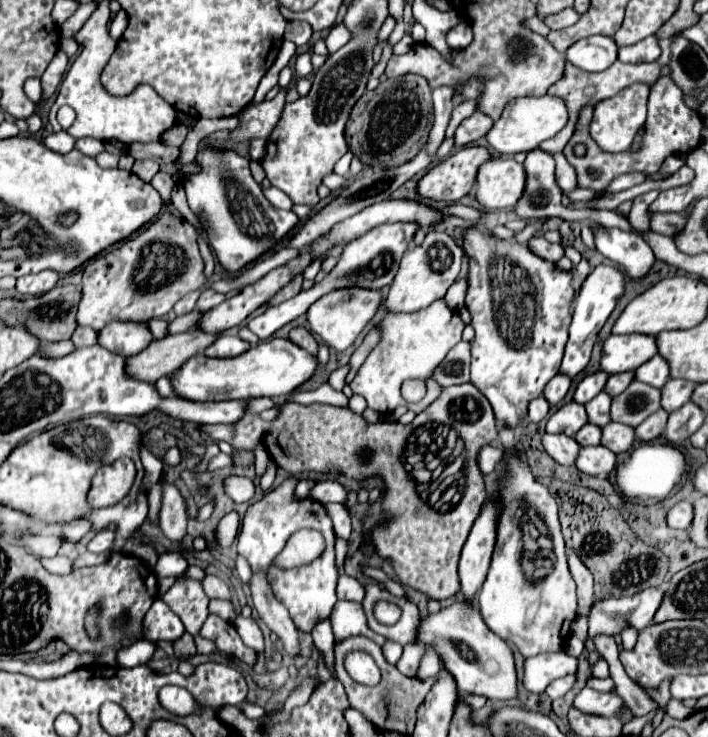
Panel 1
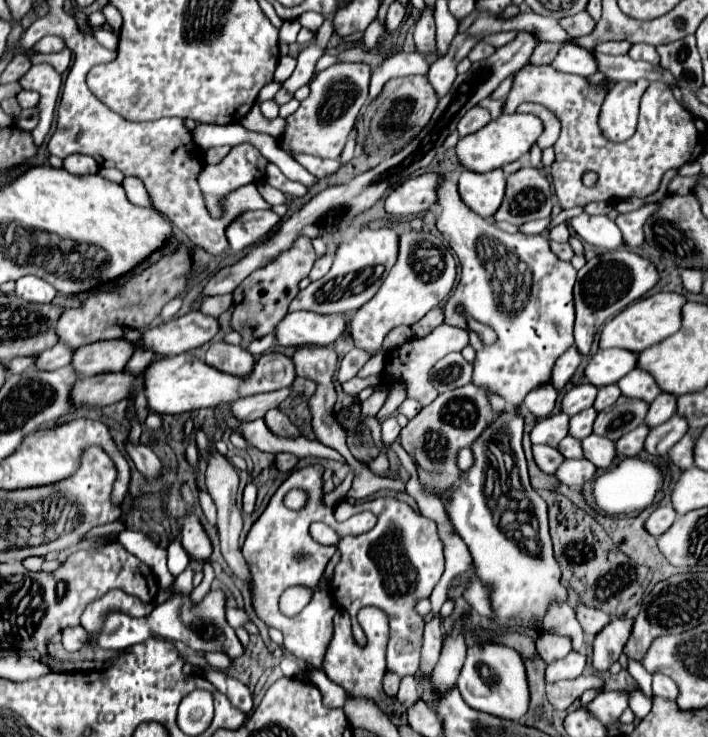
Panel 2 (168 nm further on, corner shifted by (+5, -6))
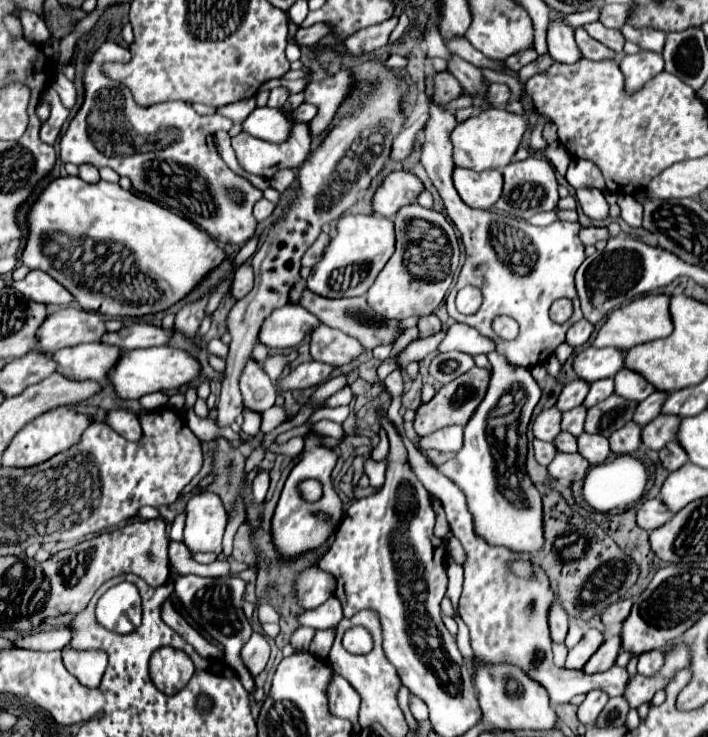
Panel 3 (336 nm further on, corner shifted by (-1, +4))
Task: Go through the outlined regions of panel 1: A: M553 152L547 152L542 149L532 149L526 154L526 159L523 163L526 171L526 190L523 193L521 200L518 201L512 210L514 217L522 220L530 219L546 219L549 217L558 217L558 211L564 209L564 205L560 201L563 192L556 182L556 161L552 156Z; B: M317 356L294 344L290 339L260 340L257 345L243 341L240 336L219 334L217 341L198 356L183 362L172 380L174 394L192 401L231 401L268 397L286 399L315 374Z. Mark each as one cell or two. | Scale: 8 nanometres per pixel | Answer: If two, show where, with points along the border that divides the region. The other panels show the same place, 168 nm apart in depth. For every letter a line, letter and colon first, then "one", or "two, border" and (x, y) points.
A: one
B: two, border (250, 346), (235, 356), (210, 357), (202, 353)

